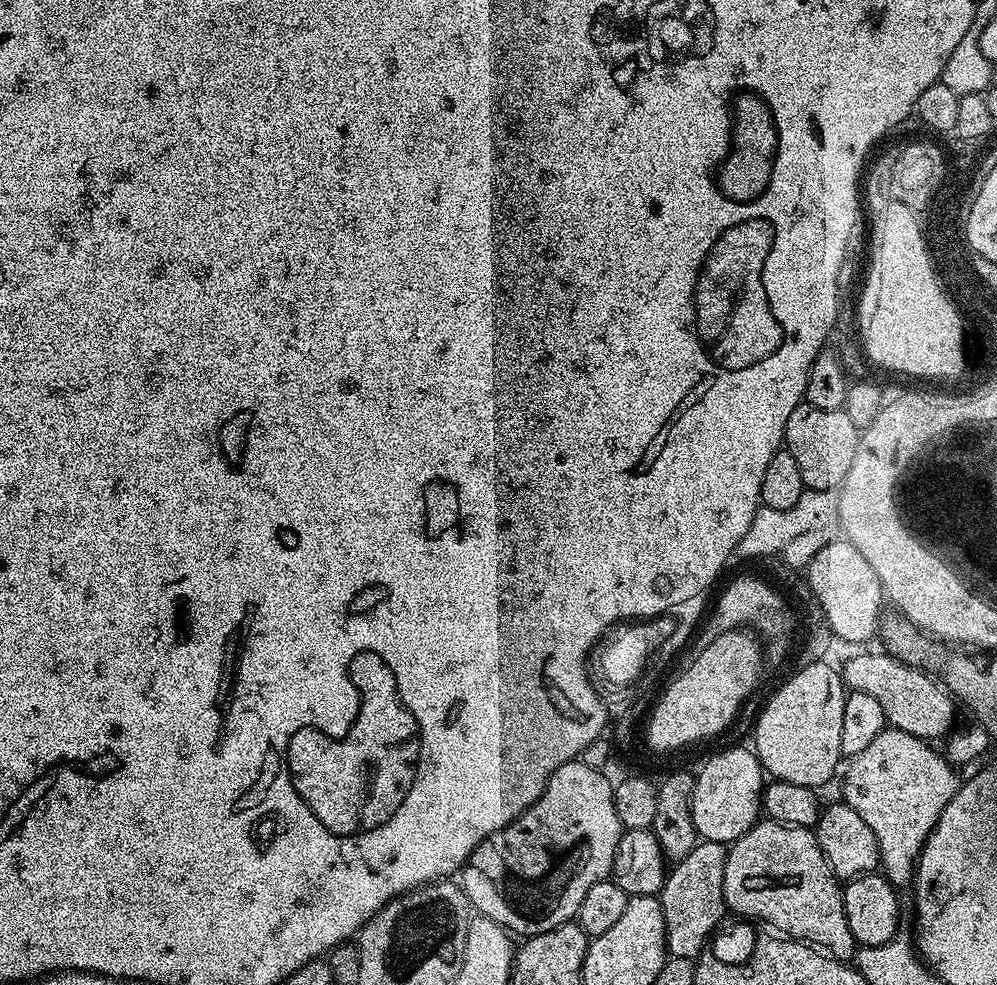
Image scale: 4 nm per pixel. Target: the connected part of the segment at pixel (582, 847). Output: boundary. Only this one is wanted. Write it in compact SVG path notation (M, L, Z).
M579 759L558 766L540 797L521 816L502 830L490 834L488 840L483 840L472 851L462 869L462 887L469 905L479 915L498 922L517 937L537 936L569 923L582 906L586 890L590 890L594 882L611 877L622 829L618 810L614 810L614 784L604 774L601 769L586 766Z

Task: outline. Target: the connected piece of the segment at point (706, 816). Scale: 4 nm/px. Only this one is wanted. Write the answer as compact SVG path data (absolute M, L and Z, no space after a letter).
M728 748L712 756L700 772L695 773L696 785L692 795L692 821L700 840L731 845L754 827L762 816L762 797L766 787L766 773L755 751Z

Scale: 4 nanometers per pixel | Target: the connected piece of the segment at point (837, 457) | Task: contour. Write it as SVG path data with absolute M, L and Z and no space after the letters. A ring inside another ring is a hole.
M802 402L786 418L783 447L798 462L798 471L802 474L805 489L813 492L827 492L839 489L846 474L854 462L854 450L858 450L861 429L850 422L850 418L842 410L818 410L818 406L810 406Z

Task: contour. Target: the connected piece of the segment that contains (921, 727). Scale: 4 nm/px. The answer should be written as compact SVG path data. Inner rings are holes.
M856 650L852 657L845 662L842 667L842 679L844 687L848 692L857 692L858 694L870 694L870 698L874 698L878 702L878 706L882 706L882 714L885 721L891 727L902 730L906 734L916 736L919 740L935 741L934 738L945 737L953 731L952 723L956 720L957 701L939 683L936 684L930 677L924 673L923 667L914 664L904 664L896 657L888 655L887 651L880 652L860 652L864 650Z

